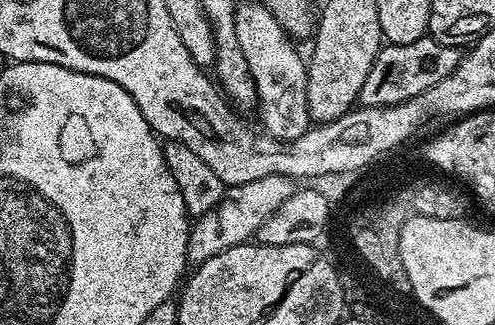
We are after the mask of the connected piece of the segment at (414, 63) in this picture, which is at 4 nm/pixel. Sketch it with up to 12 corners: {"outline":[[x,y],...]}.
{"outline":[[430,36],[382,46],[365,107],[400,105],[449,77],[456,46]]}

